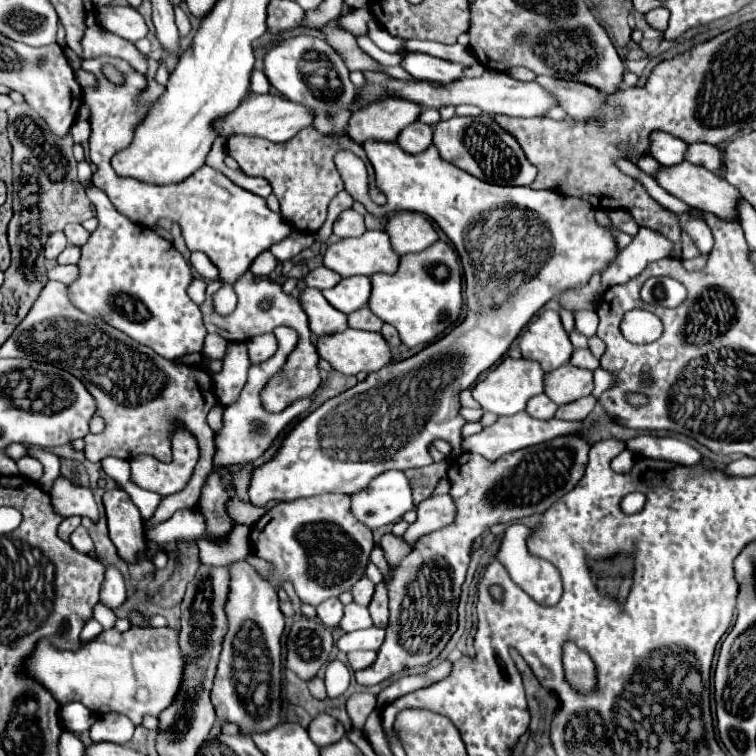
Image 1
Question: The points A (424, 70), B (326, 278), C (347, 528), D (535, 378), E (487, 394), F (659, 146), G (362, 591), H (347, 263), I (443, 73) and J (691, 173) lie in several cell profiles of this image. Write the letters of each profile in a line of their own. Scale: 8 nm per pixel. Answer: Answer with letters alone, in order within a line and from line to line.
A I
B
C
D E
F
G
H
J

